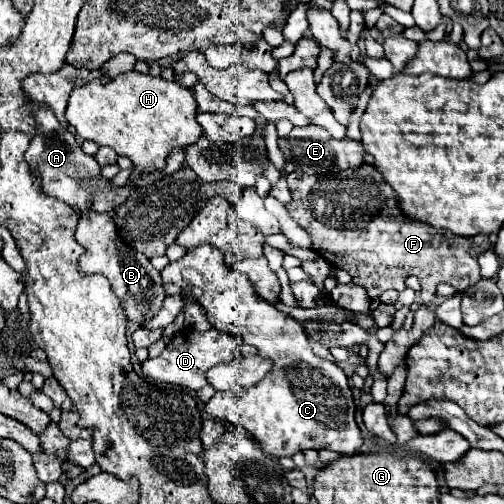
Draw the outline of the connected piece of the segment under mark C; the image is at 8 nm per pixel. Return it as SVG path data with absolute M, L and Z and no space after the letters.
M200 244L192 250L188 250L180 260L170 262L166 266L166 270L162 272L162 280L164 280L164 288L166 294L186 294L184 290L188 290L206 310L208 320L214 328L218 330L226 330L234 336L240 336L242 342L254 346L254 348L280 348L278 350L278 358L270 370L270 374L256 386L244 390L242 394L234 394L234 392L216 392L208 402L206 402L206 412L216 418L216 420L224 420L236 426L242 426L244 430L248 430L256 442L262 444L262 450L270 456L294 456L296 452L304 452L304 450L320 450L320 448L328 448L340 454L356 454L362 446L362 432L354 420L356 414L356 404L354 404L354 396L348 384L346 374L342 372L342 368L330 360L324 360L320 356L316 356L312 352L312 346L304 334L304 328L300 326L300 322L296 322L294 318L278 312L272 304L268 304L266 300L262 300L252 284L248 282L246 274L240 274L238 270L232 270L224 264L224 256L218 248L214 248L212 244Z

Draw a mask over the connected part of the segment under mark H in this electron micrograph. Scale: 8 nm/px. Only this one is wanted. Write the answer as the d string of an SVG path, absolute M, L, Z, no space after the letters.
M134 70L114 80L94 80L74 88L70 92L66 120L84 140L110 146L118 156L130 158L134 170L140 174L164 170L166 158L174 148L184 150L202 136L202 126L196 122L196 100L190 88Z

